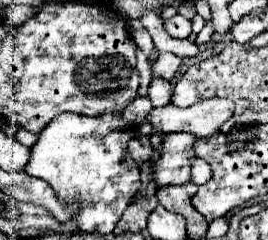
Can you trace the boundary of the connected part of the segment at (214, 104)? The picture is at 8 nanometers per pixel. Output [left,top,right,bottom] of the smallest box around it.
[151,99,235,137]

